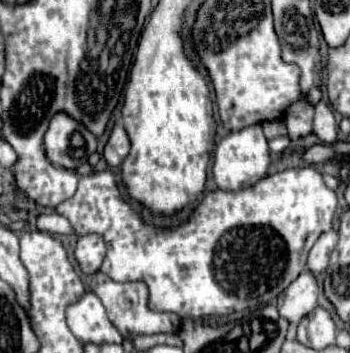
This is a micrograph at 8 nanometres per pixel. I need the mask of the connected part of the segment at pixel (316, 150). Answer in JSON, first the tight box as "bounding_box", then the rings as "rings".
{"bounding_box":[305,144,333,162],"rings":[[[317,144],[317,146],[311,146],[307,152],[305,152],[305,160],[307,162],[325,162],[327,158],[333,156],[333,148],[331,146],[323,146],[323,144]]]}

